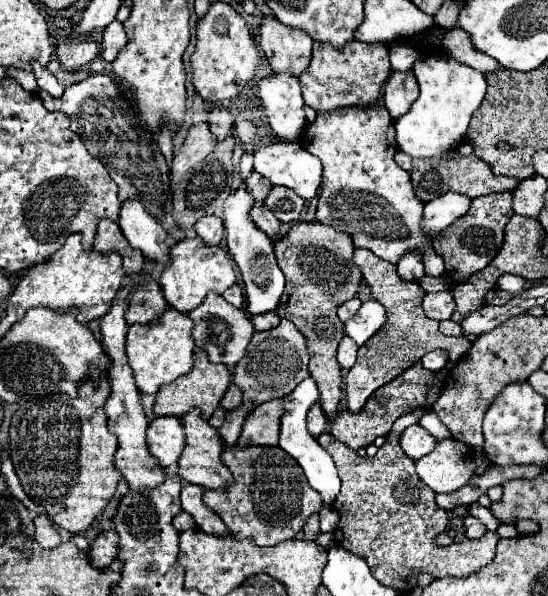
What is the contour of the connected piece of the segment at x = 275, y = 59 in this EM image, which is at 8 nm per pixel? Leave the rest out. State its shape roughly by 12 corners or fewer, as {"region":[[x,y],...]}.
{"region":[[263,17],[261,47],[275,73],[299,77],[313,39]]}

